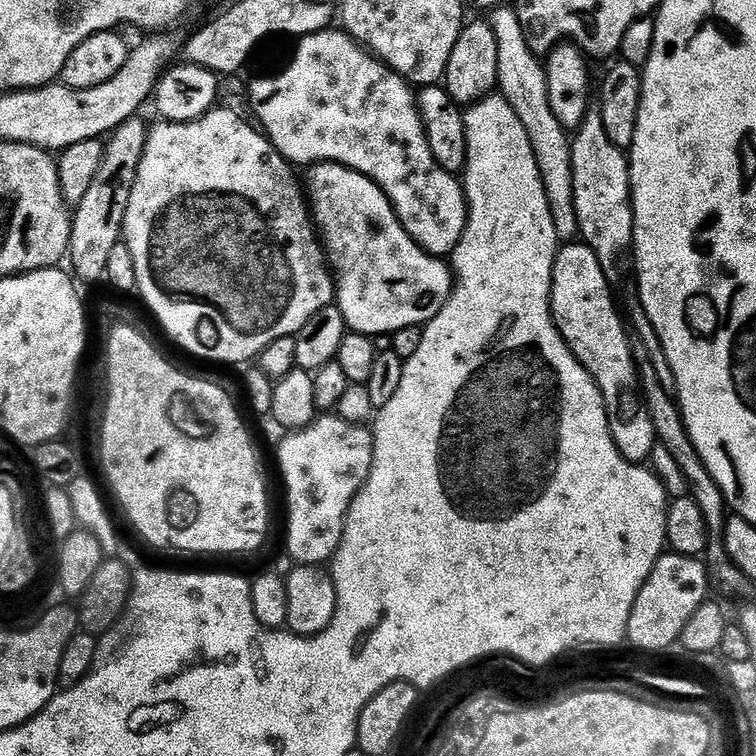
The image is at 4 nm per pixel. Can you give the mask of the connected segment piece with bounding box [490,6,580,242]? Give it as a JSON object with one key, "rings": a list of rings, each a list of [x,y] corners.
{"rings":[[[515,7],[493,8],[490,16],[492,16],[490,23],[494,30],[494,38],[498,38],[499,95],[510,102],[522,126],[526,126],[526,134],[530,138],[530,146],[534,150],[538,170],[542,174],[546,198],[550,202],[550,214],[554,218],[557,237],[564,242],[575,241],[580,227],[574,206],[572,146],[569,133],[558,122],[558,118],[554,118],[554,110],[550,110],[544,64],[537,53],[530,50],[526,42],[526,34],[522,34],[522,24],[518,22]]]}

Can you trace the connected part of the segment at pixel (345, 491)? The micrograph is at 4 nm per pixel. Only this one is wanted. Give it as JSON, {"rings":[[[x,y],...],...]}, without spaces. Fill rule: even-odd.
{"rings":[[[324,414],[307,428],[292,430],[280,444],[276,456],[288,491],[288,552],[297,565],[324,566],[335,556],[342,542],[344,517],[372,469],[374,442],[372,432],[363,424],[351,424],[335,414]]]}

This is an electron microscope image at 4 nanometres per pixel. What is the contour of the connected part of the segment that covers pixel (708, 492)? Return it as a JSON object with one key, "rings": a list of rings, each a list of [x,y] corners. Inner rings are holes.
{"rings":[[[647,358],[639,361],[638,375],[640,377],[644,404],[648,408],[648,413],[652,419],[652,425],[656,431],[656,439],[659,447],[662,446],[668,451],[669,458],[676,463],[677,470],[684,475],[684,480],[688,483],[689,488],[687,488],[687,491],[690,493],[692,500],[698,502],[698,510],[702,510],[702,518],[706,518],[706,526],[708,527],[708,551],[706,553],[706,560],[709,565],[720,564],[717,566],[716,572],[714,568],[715,583],[717,580],[728,592],[740,592],[744,587],[749,587],[750,581],[728,559],[727,550],[724,548],[726,501],[722,490],[718,486],[718,482],[714,482],[710,470],[706,470],[706,466],[694,446],[694,442],[689,438],[688,430],[684,426],[684,417],[680,415],[677,401],[673,399],[669,392],[662,390],[657,376],[654,375],[654,366],[650,366]]]}

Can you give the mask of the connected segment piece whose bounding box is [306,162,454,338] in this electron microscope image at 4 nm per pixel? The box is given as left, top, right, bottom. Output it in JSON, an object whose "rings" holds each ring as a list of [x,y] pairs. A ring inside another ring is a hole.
{"rings":[[[321,162],[309,172],[312,173],[308,176],[308,184],[306,180],[306,199],[327,263],[334,273],[334,300],[344,315],[345,325],[369,338],[377,338],[383,332],[395,334],[427,325],[452,296],[453,269],[441,257],[431,256],[413,242],[412,235],[400,225],[384,189],[371,178],[352,168],[345,168],[343,164],[331,162]]]}

